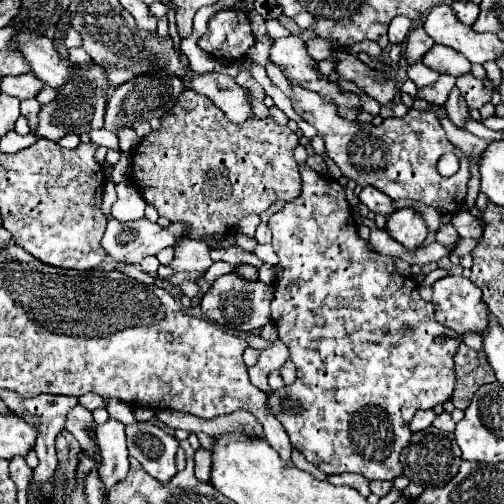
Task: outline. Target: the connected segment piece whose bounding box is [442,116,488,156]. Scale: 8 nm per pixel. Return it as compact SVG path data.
M442 116L442 128L446 130L448 140L452 144L456 144L464 154L470 156L482 154L486 150L486 146L488 146L486 140L482 140L482 138L470 132L466 132L466 130L460 130L460 128L456 130L456 126L448 120L448 116Z

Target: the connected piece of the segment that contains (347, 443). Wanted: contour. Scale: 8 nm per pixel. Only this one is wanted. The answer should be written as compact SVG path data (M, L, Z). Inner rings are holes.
M302 164L300 166L302 174L302 194L296 200L286 202L282 210L270 216L268 226L272 230L272 246L280 258L280 264L276 266L276 282L274 282L274 300L272 300L272 322L276 322L278 328L278 338L296 348L290 348L290 358L296 362L298 368L298 380L292 386L284 386L282 390L276 390L268 396L268 406L272 408L274 416L282 422L286 428L292 448L302 452L308 462L318 466L324 474L344 474L344 472L356 472L366 476L368 480L394 480L396 476L402 474L402 464L400 464L400 454L410 442L410 420L418 410L428 410L438 404L444 404L446 400L452 398L454 392L454 382L456 382L456 372L454 372L454 354L458 350L458 344L462 342L462 336L458 336L454 330L442 326L434 318L434 308L432 302L426 302L418 294L418 284L412 278L404 278L396 272L394 260L386 256L378 256L376 252L370 252L366 248L366 240L362 240L356 234L356 222L352 218L352 210L346 202L344 188L336 180L328 180L326 176L320 176L314 172L310 166ZM444 336L444 342L438 344L436 338Z

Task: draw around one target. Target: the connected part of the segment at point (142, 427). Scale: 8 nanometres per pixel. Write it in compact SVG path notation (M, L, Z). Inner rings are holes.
M136 422L126 426L126 440L130 456L134 456L150 476L164 484L176 474L174 456L178 440L174 436L166 434L152 422Z

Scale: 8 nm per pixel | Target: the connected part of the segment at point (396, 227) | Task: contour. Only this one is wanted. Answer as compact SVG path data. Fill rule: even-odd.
M400 208L388 216L386 232L390 232L390 236L394 236L394 240L398 240L404 248L416 250L426 240L428 228L418 210Z

